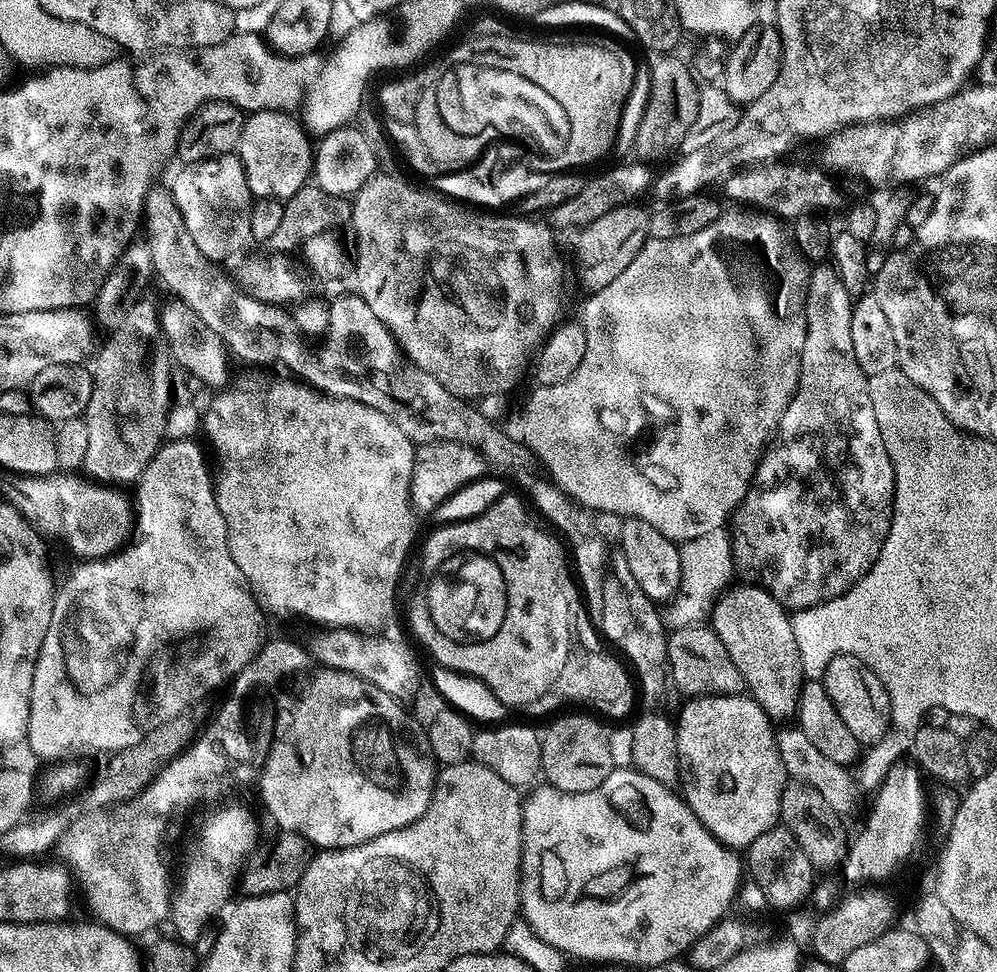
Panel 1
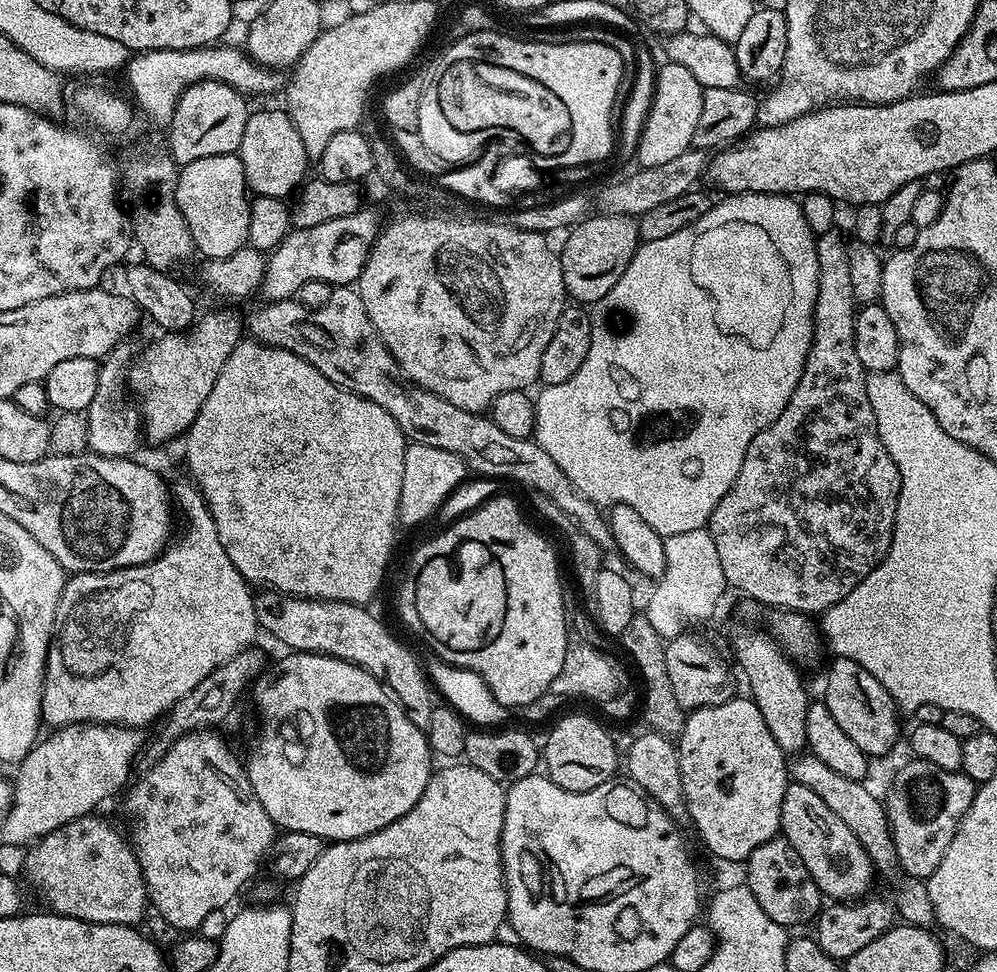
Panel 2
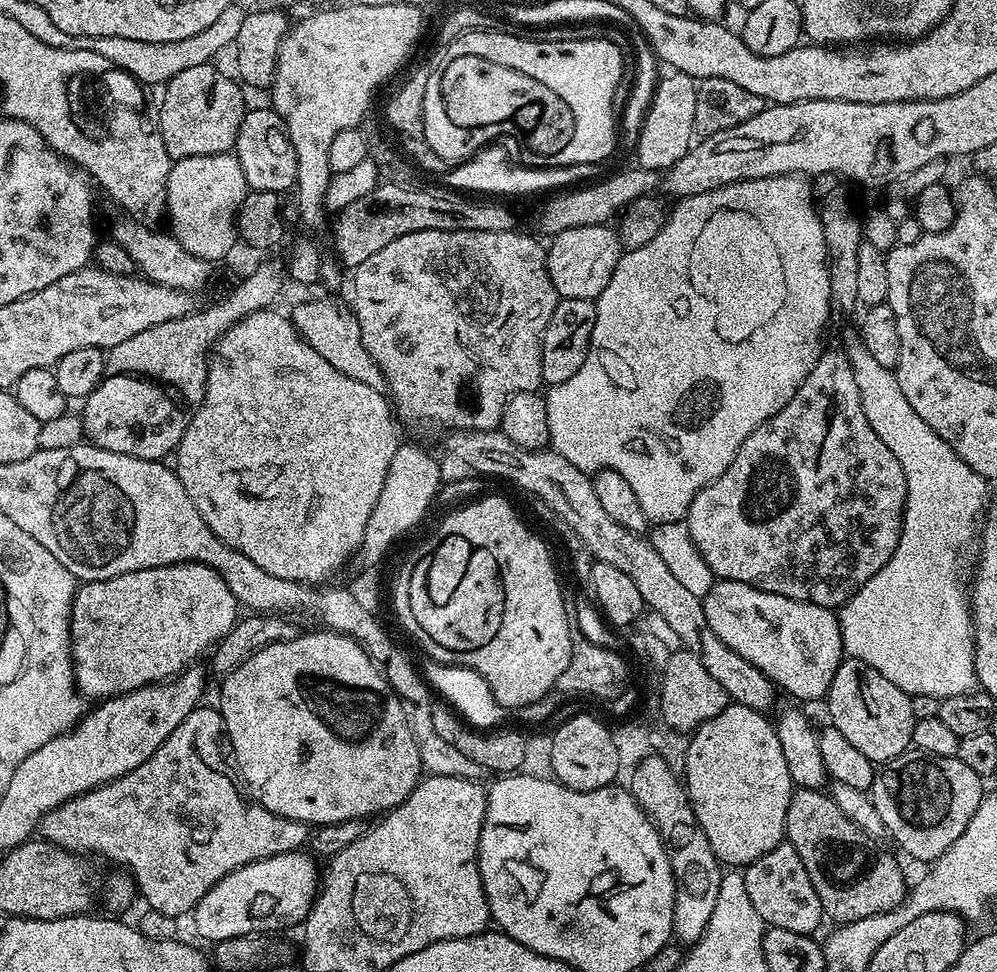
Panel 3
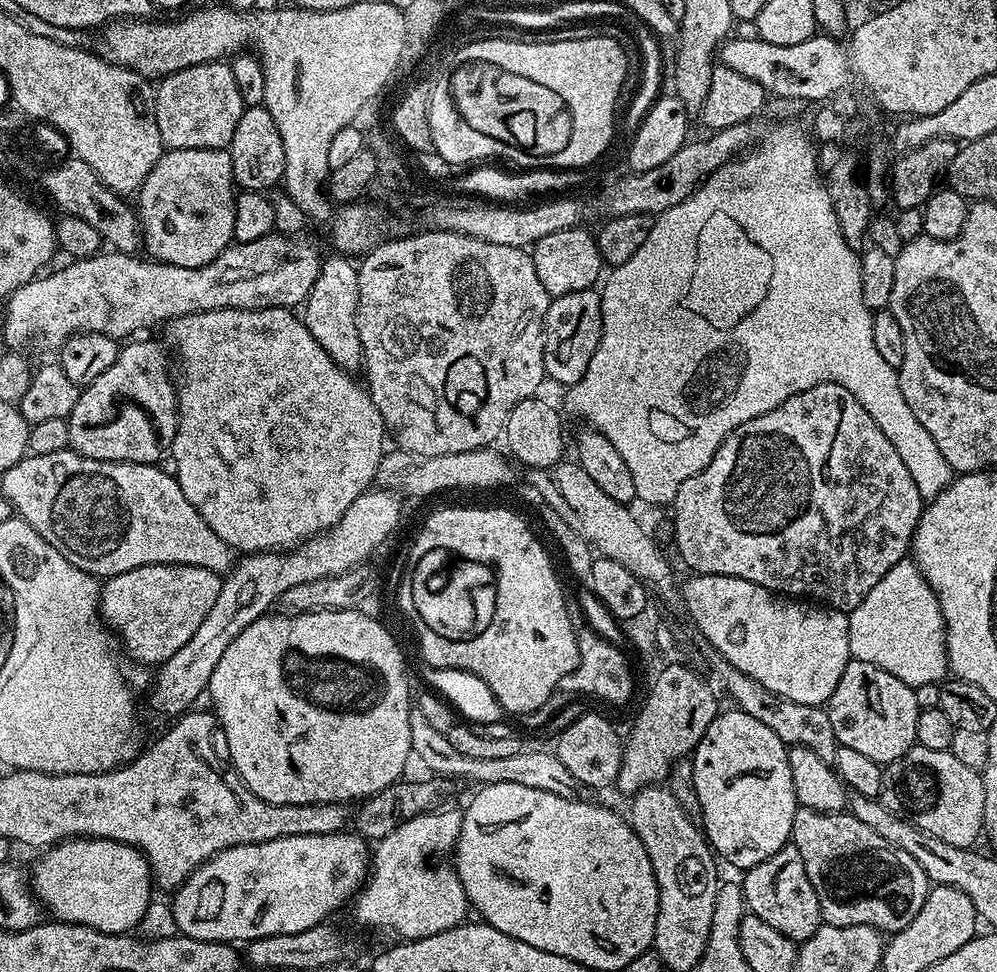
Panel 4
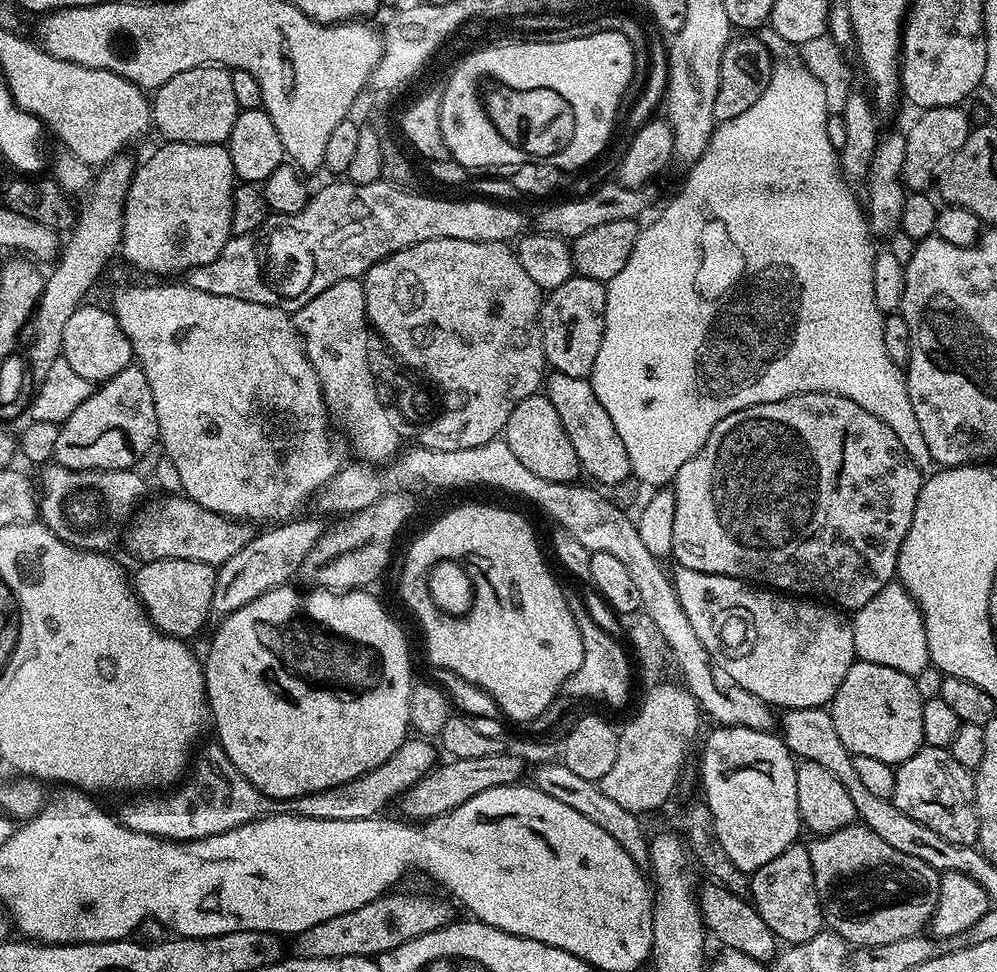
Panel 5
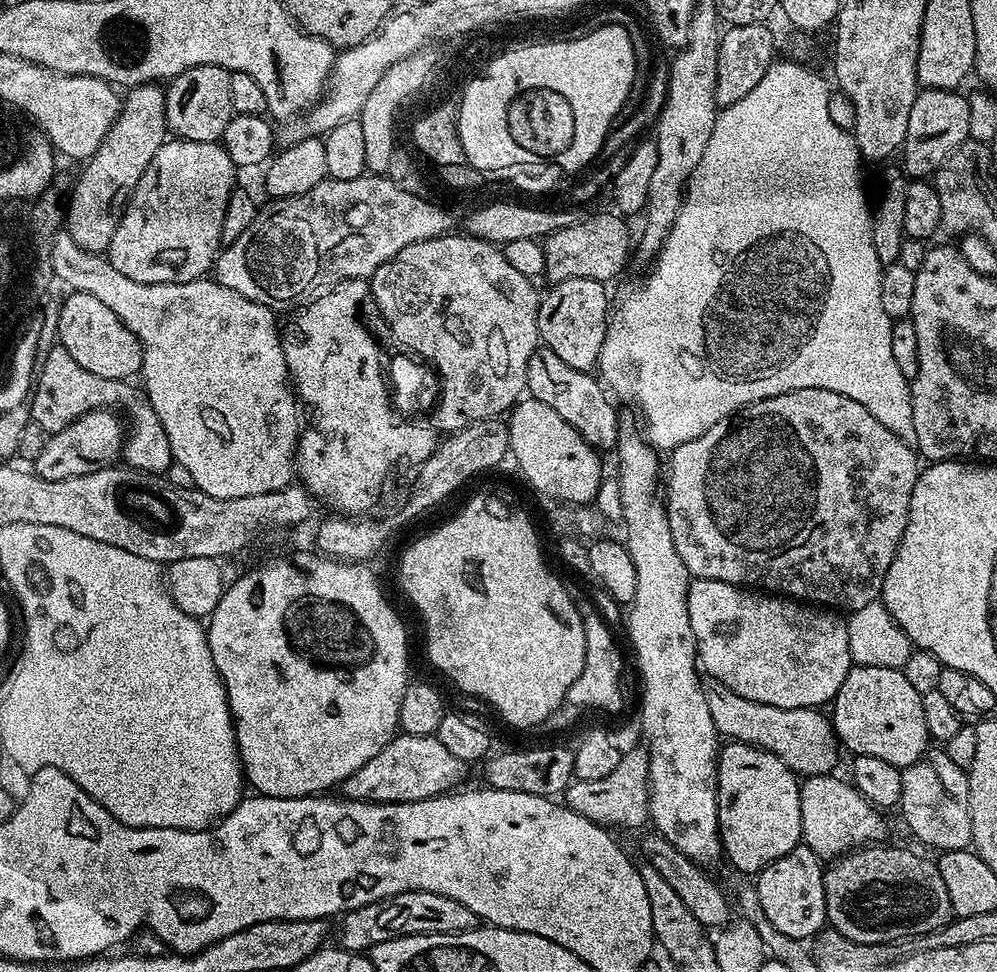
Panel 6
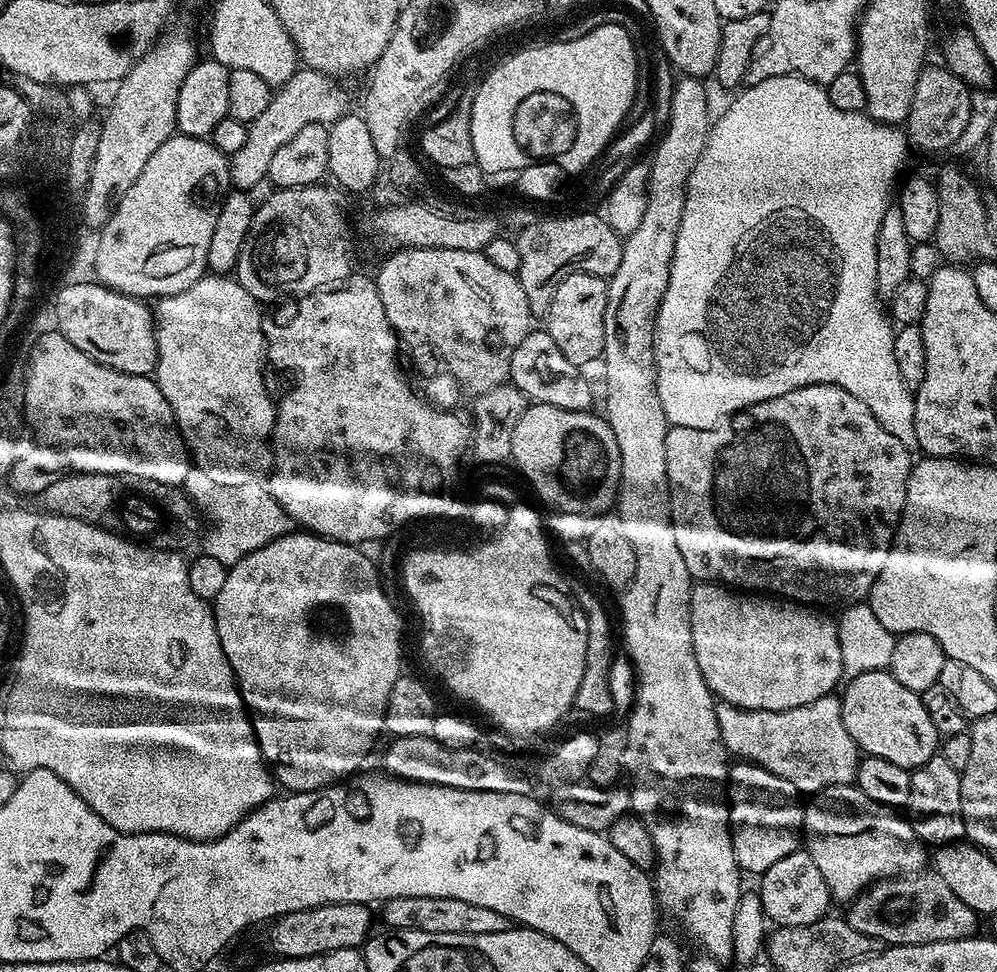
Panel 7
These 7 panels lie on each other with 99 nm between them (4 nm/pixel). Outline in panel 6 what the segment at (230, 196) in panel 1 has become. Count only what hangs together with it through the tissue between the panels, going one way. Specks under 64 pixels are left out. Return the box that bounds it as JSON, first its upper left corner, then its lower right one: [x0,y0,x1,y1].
[106,138,238,284]

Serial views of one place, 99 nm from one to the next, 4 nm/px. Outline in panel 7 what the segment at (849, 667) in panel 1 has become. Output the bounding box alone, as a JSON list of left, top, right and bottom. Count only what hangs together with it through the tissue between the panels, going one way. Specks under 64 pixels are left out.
[840,670,942,770]

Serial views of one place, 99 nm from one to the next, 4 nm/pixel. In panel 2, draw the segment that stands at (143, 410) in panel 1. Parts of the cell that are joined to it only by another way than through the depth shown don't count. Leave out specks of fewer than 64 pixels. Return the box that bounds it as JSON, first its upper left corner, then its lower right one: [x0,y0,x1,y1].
[88,342,142,458]

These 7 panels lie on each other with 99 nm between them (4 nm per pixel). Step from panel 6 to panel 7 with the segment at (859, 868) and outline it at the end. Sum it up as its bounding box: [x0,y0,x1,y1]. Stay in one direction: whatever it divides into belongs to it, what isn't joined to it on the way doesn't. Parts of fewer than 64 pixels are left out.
[846,870,981,945]

